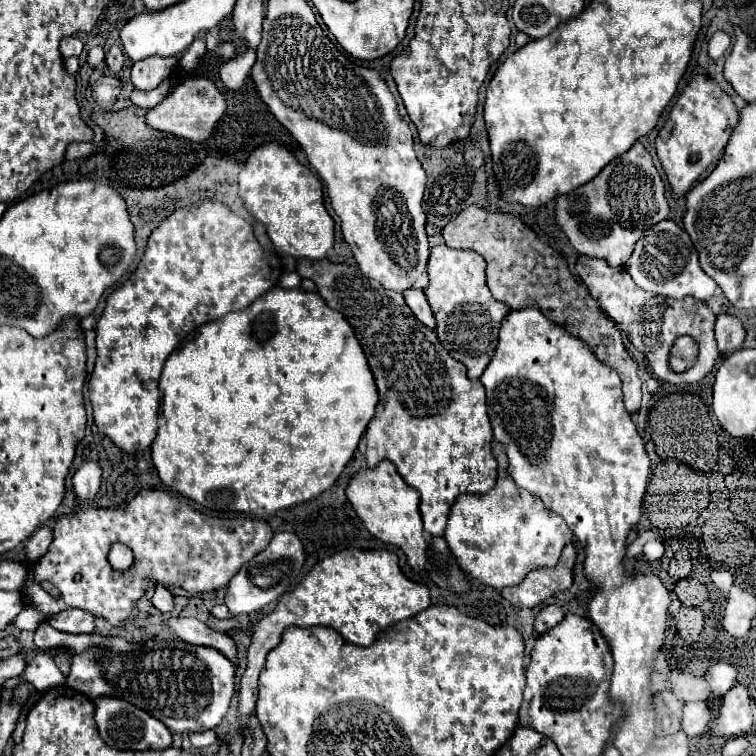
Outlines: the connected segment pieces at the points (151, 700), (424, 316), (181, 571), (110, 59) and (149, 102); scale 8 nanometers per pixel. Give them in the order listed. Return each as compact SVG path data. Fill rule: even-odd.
M41 623L35 629L35 645L41 651L65 647L73 653L71 673L65 683L67 687L89 699L103 695L125 699L163 721L173 733L193 733L219 727L235 693L235 665L217 649L191 645L181 639L165 641L165 645L135 645L119 637L69 635Z
M409 289L409 291L403 293L403 295L405 295L405 301L407 301L407 305L411 307L411 311L417 315L417 319L419 319L421 323L425 323L427 327L435 329L435 317L433 317L431 307L429 307L429 303L427 303L427 299L425 299L425 293L423 293L423 291L417 291L417 289Z
M141 489L125 507L109 507L109 509L87 509L73 515L63 515L53 525L53 543L49 551L37 559L31 573L35 573L35 581L23 587L25 603L39 609L39 613L49 619L63 609L87 609L87 613L95 613L95 617L103 617L109 623L117 625L125 621L131 613L133 605L145 595L149 585L175 585L187 589L189 593L211 593L225 587L231 577L243 567L243 563L251 561L257 553L261 553L273 537L271 527L261 519L251 519L247 515L239 515L233 519L209 517L195 509L189 503L179 501L175 495L159 489ZM113 543L123 543L133 551L133 565L127 571L117 571L109 565L109 549ZM51 581L61 589L61 599L53 599L47 591L43 591L41 583Z
M111 45L109 51L107 51L107 57L105 57L107 67L109 67L113 73L119 73L121 67L123 67L123 61L125 61L125 57L123 57L121 47L119 47L119 45Z
M163 81L157 89L151 89L151 91L131 91L131 101L137 105L137 107L143 107L143 109L153 109L155 105L159 105L169 93L169 81Z

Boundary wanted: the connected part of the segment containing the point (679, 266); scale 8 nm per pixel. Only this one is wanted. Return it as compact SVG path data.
M665 219L647 229L643 239L635 243L633 255L629 257L625 265L627 273L633 277L633 281L655 295L671 297L671 299L683 299L683 297L695 297L699 301L707 301L713 297L717 283L711 281L711 277L701 269L697 251L687 235L685 229L681 229L675 221Z

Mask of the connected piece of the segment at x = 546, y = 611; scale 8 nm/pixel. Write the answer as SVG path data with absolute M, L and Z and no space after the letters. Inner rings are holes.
M547 605L547 607L543 607L539 611L539 615L535 619L535 631L545 633L551 627L559 625L563 619L565 619L565 613L563 613L563 609L559 605Z

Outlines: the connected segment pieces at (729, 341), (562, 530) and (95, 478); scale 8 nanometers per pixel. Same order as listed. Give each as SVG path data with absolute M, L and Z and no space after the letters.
M719 315L715 323L715 339L717 339L721 355L737 351L745 341L743 323L731 315Z
M493 441L493 455L499 463L495 487L483 495L467 493L457 497L443 539L463 571L485 585L503 589L519 585L533 569L555 567L563 547L573 539L573 533L559 515L551 513L543 501L539 501L539 497L527 493L527 489L519 489L515 481L511 481L511 475L507 477L507 453L497 441Z
M85 461L73 475L75 493L79 499L93 499L101 485L101 467L95 461Z

